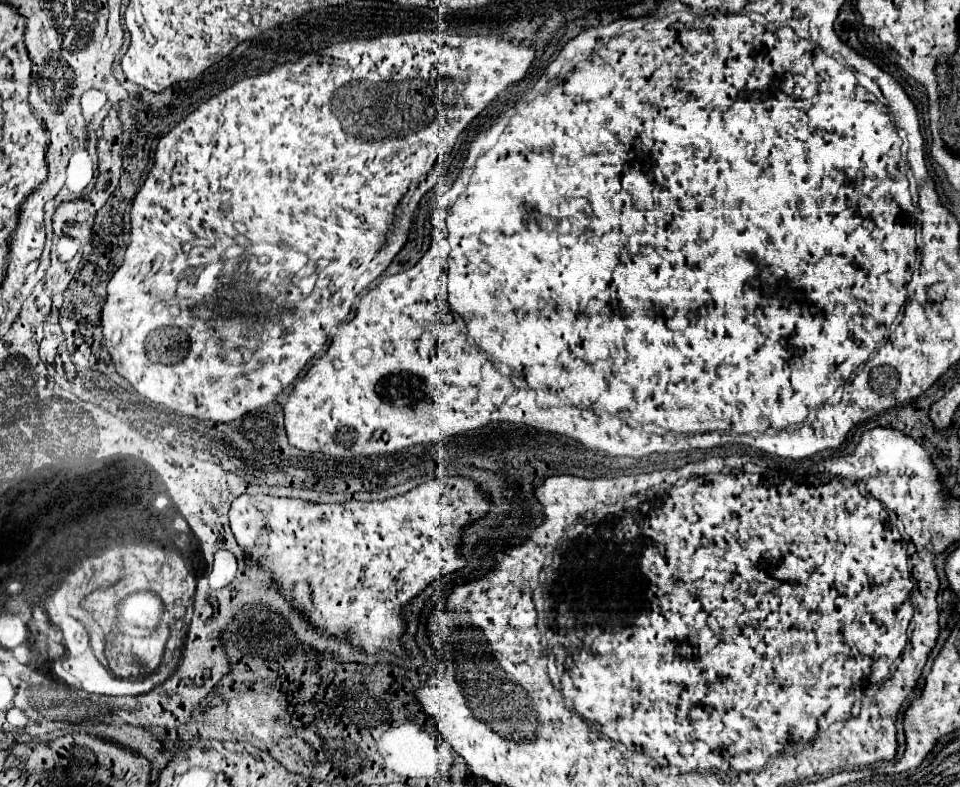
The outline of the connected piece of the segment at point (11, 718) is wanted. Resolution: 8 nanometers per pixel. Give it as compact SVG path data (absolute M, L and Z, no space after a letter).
M10 708L6 718L8 718L8 722L10 722L14 728L18 728L18 730L22 730L22 728L26 728L26 726L30 724L30 718L28 718L26 712L20 710L20 708Z

